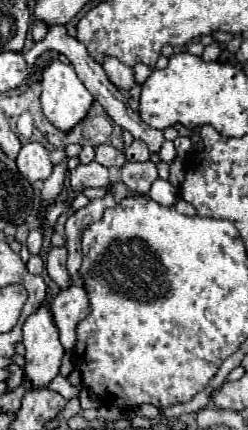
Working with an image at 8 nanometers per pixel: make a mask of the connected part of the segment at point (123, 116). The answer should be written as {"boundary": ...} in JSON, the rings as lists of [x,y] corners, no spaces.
{"boundary":[[[54,24],[54,26],[50,26],[48,28],[48,34],[46,34],[46,38],[44,40],[40,40],[40,42],[36,42],[34,44],[34,48],[30,50],[30,52],[24,52],[24,56],[26,56],[26,62],[30,64],[30,68],[32,68],[32,64],[34,64],[34,60],[42,54],[42,52],[46,52],[46,50],[56,50],[56,52],[60,52],[60,54],[64,54],[68,60],[70,60],[70,64],[74,66],[74,70],[76,70],[76,74],[78,74],[78,78],[84,82],[84,86],[88,88],[88,92],[104,106],[104,110],[108,112],[108,116],[120,126],[120,128],[124,128],[124,130],[128,130],[134,138],[140,138],[140,140],[144,140],[148,146],[150,146],[150,152],[158,152],[160,150],[160,146],[162,146],[162,142],[164,142],[164,136],[162,136],[162,132],[160,130],[154,130],[154,128],[150,128],[130,106],[128,106],[128,100],[124,98],[124,94],[108,80],[108,76],[106,76],[106,72],[102,70],[102,66],[88,54],[88,50],[86,50],[86,46],[82,44],[82,42],[78,42],[76,38],[72,38],[72,36],[68,36],[68,30],[66,30],[66,26],[64,24]]]}

